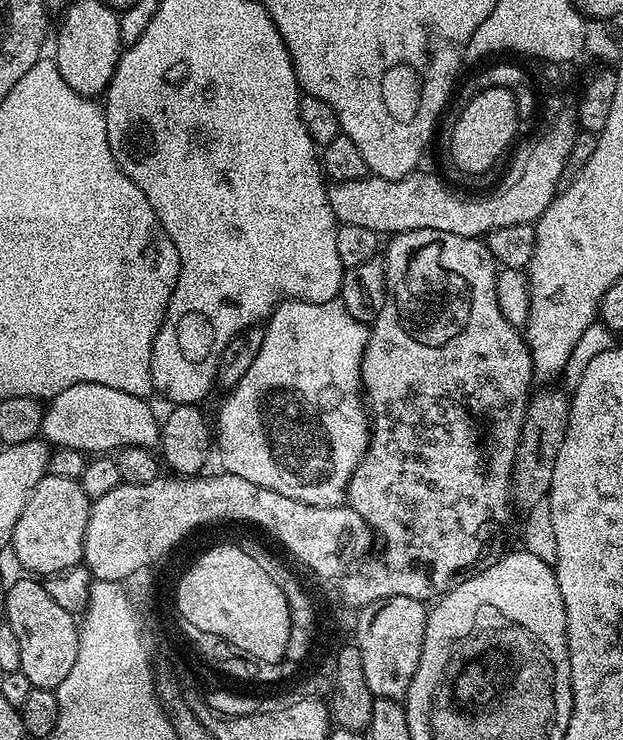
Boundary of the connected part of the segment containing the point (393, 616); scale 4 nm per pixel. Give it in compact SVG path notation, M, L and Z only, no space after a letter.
M401 596L375 600L359 609L354 643L361 651L366 685L370 686L373 696L391 700L407 697L410 682L414 682L414 674L422 658L428 613L425 601Z

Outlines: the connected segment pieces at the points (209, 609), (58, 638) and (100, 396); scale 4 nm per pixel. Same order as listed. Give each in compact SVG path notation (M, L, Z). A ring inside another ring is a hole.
M216 548L216 552L208 552L192 572L188 572L188 580L180 584L180 608L184 608L186 620L192 624L200 624L200 628L208 628L208 632L220 632L220 636L228 636L228 640L236 640L240 648L248 648L248 652L256 652L256 656L264 656L264 660L273 660L279 665L286 654L286 642L290 638L290 610L286 606L286 594L278 590L274 578L270 574L264 576L244 552L236 552L236 548Z
M13 579L12 584L4 592L6 593L4 612L8 615L5 616L6 623L10 626L10 630L14 630L14 635L18 638L18 646L22 653L20 671L26 674L26 678L30 678L34 688L55 690L62 682L62 678L66 678L66 674L70 674L70 669L74 667L74 658L78 658L78 646L80 645L78 620L73 613L62 610L62 606L58 606L58 602L54 602L54 598L50 598L50 594L46 594L43 583L39 579L24 579L28 580Z
M78 382L47 401L40 430L49 445L73 448L85 454L108 454L122 448L155 449L160 443L162 424L158 416L156 420L148 402L143 396L126 394L126 390L114 390L114 386L102 386L98 382Z

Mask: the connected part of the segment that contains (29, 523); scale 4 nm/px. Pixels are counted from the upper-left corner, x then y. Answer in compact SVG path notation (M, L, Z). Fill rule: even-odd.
M45 474L38 486L32 488L26 506L14 526L11 547L15 563L19 567L21 564L28 571L25 573L40 578L77 567L84 558L89 507L89 498L79 480Z

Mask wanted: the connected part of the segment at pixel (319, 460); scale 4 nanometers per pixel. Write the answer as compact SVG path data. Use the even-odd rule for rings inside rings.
M339 299L321 304L283 300L267 321L258 358L254 358L250 370L225 395L228 397L220 404L216 424L214 420L215 431L216 428L220 431L223 471L315 508L343 505L350 478L368 449L370 417L362 399L360 363L369 331L369 325L351 316Z

